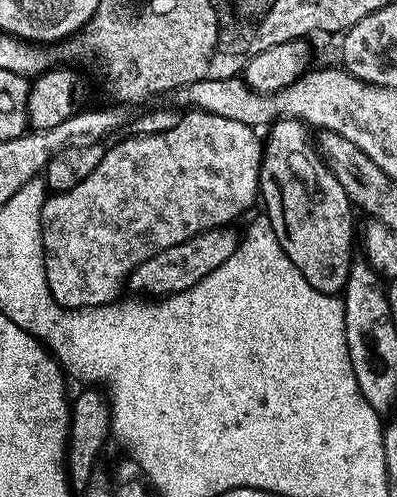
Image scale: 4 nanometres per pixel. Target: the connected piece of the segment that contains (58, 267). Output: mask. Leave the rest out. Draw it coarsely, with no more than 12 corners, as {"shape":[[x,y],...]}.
{"shape":[[189,110],[41,207],[65,308],[258,203],[263,140]]}

